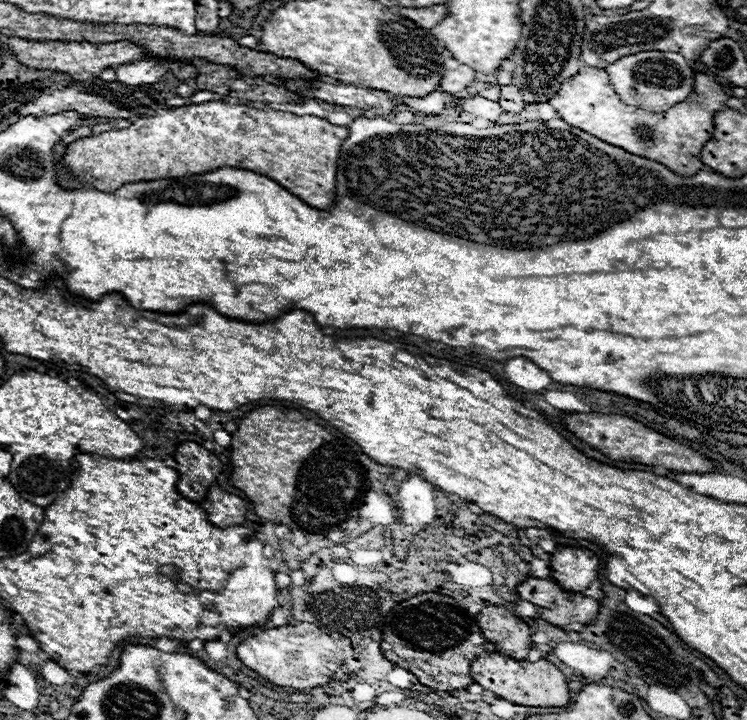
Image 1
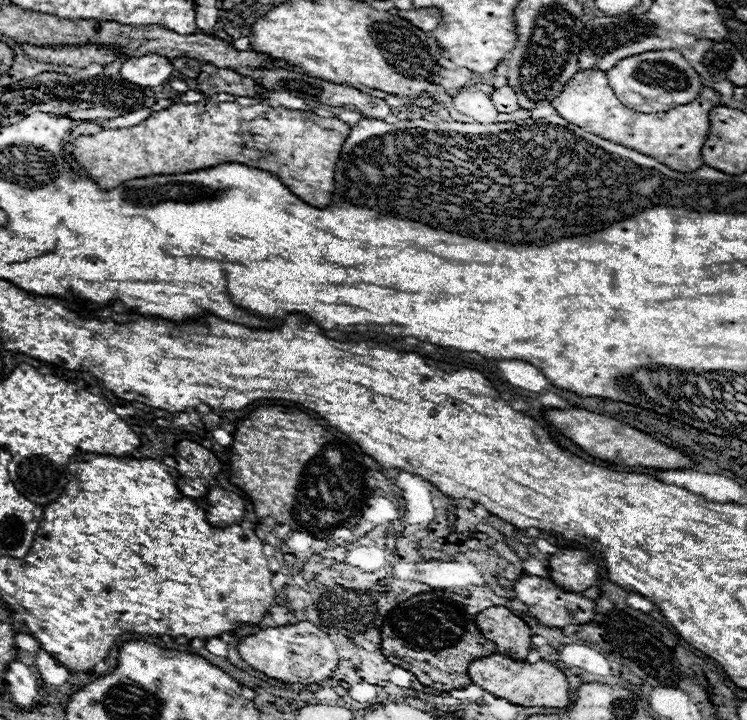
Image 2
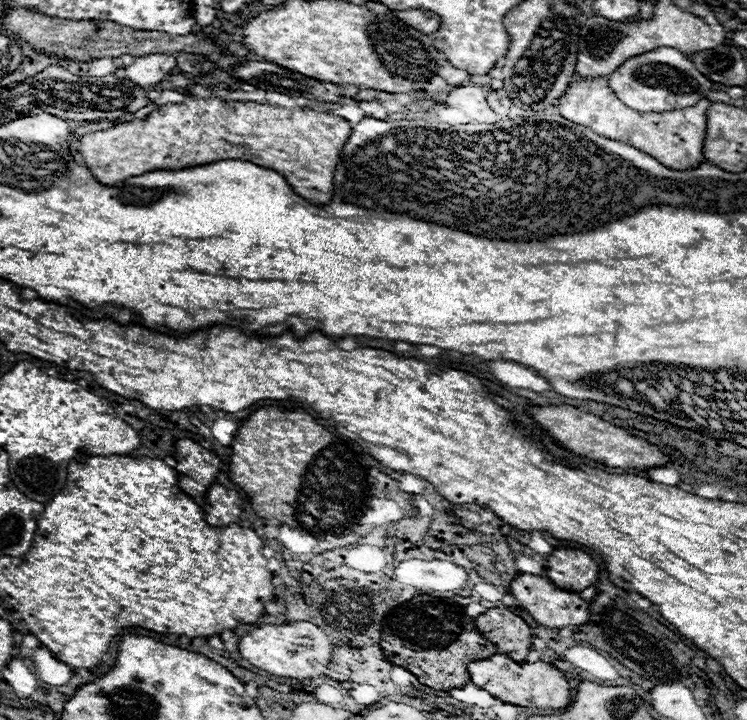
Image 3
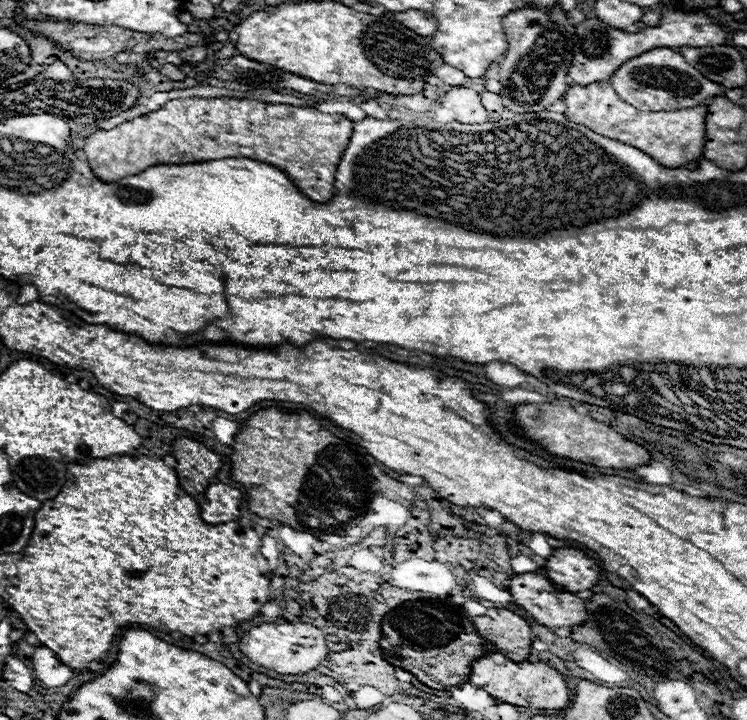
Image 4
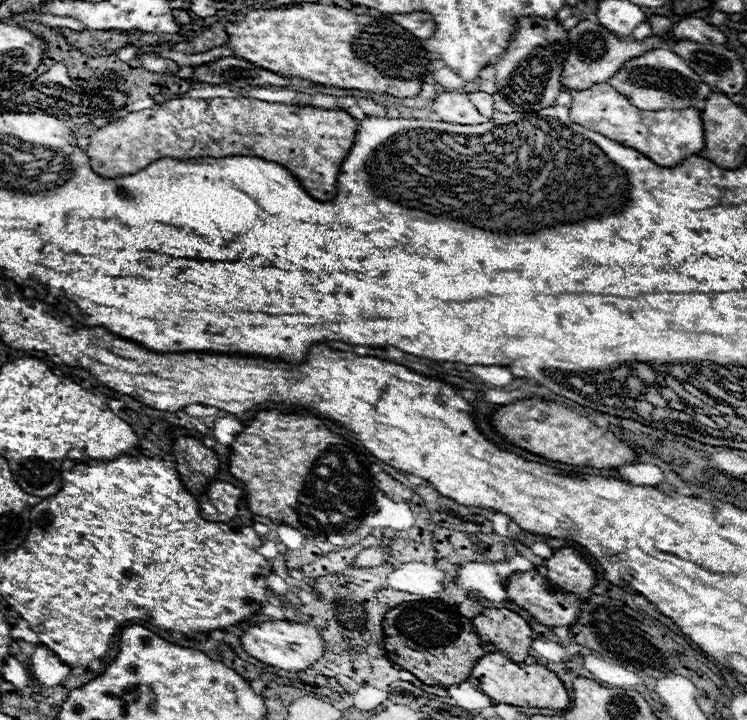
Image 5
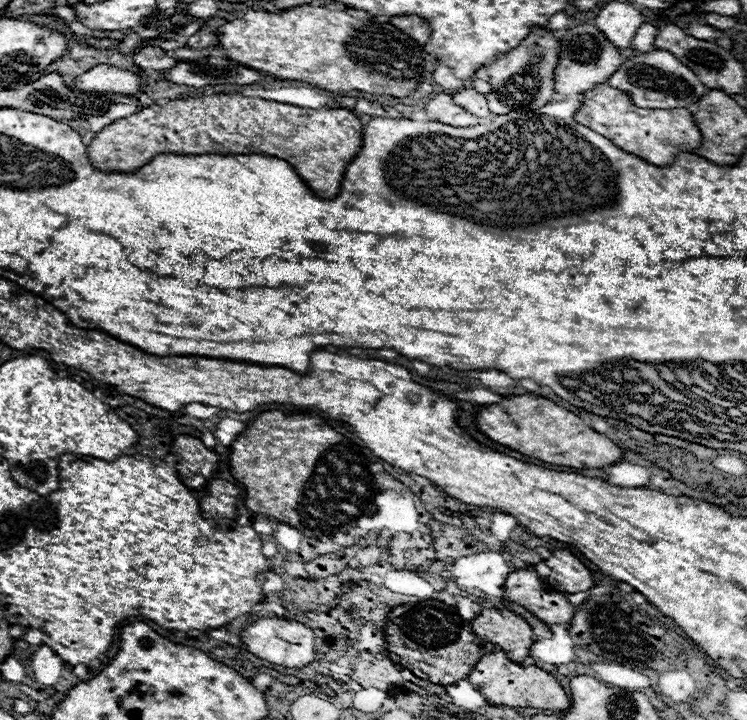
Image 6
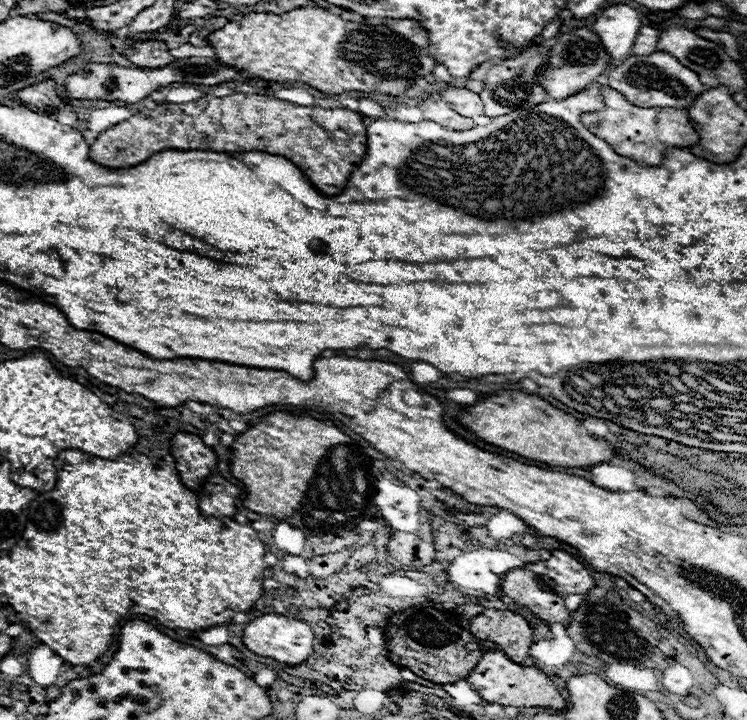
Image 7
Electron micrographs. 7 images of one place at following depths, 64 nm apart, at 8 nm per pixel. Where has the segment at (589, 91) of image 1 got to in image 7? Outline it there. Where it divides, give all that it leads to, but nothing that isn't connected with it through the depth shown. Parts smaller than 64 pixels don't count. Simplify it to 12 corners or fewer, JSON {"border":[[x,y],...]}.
{"border":[[602,86],[582,124],[620,156],[656,166],[700,140],[686,110],[640,108]]}

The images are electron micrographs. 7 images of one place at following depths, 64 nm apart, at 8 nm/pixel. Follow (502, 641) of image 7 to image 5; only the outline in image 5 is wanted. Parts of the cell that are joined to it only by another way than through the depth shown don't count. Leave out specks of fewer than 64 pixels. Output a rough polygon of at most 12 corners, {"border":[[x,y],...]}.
{"border":[[486,608],[474,632],[524,662],[532,628],[512,610]]}

